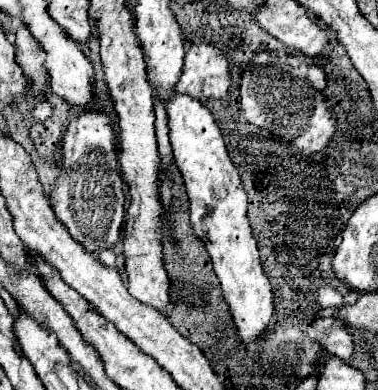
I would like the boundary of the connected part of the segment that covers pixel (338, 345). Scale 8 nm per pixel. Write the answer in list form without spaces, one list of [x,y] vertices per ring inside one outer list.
[[[323,317],[313,323],[315,339],[325,347],[325,351],[341,361],[349,361],[353,355],[353,337],[345,327],[339,327],[333,317]]]

